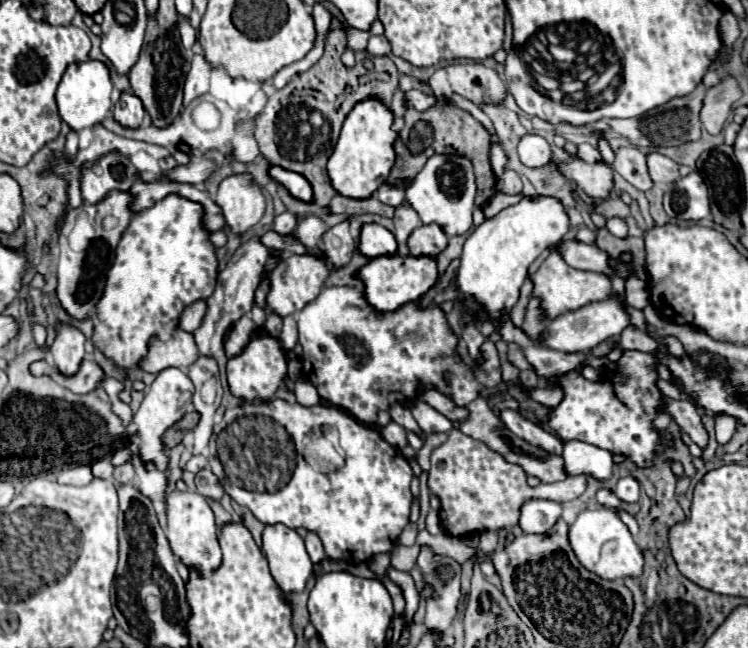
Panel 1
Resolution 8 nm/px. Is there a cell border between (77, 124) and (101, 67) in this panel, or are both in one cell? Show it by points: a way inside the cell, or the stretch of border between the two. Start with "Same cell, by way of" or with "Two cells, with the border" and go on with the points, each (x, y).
Same cell, by way of (84, 84)

